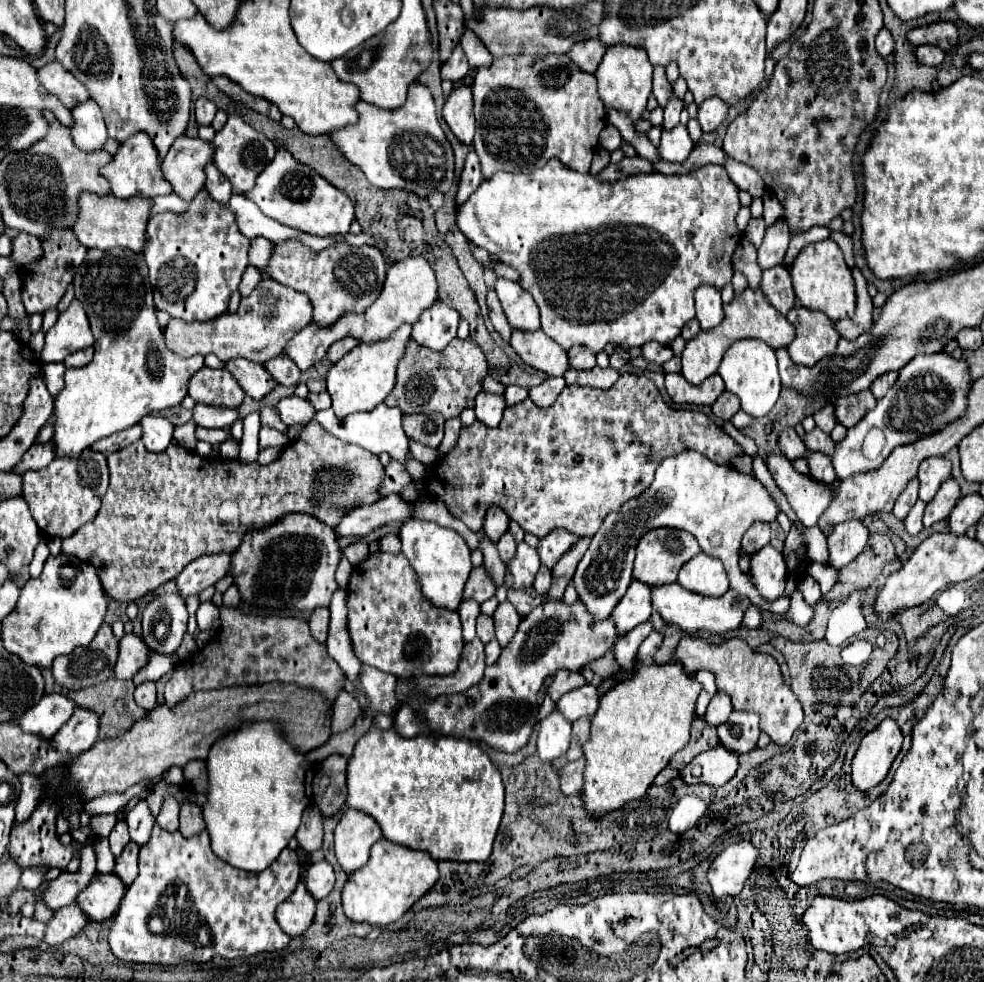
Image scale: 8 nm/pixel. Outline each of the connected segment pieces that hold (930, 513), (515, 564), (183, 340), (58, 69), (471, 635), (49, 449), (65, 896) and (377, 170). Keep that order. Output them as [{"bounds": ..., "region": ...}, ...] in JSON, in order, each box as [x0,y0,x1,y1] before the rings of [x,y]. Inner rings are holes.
[{"bounds":[923,479,961,527],"region":[[[947,479],[947,481],[941,485],[939,493],[935,495],[935,499],[933,499],[931,503],[927,503],[925,517],[923,517],[923,525],[925,525],[925,527],[931,527],[933,523],[947,519],[959,499],[961,499],[959,483],[957,483],[955,479]]]},{"bounds":[505,541,541,591],"region":[[[525,541],[519,543],[515,557],[509,563],[505,563],[505,569],[509,575],[507,589],[517,589],[517,591],[531,589],[539,567],[541,567],[541,563],[539,563],[537,549],[527,545]]]},{"bounds":[163,277,311,363],"region":[[[263,277],[261,283],[249,297],[241,299],[237,313],[223,313],[217,319],[207,323],[185,323],[181,319],[169,319],[163,329],[165,347],[181,357],[191,355],[209,355],[215,353],[223,363],[229,359],[249,359],[253,363],[265,363],[285,351],[285,343],[293,339],[297,331],[311,323],[311,303],[305,293],[293,291],[269,277]]]},{"bounds":[39,61,91,107],"region":[[[57,61],[39,69],[39,81],[65,107],[73,107],[73,103],[85,103],[85,99],[91,99],[87,87],[69,71],[65,71]]]},{"bounds":[459,599,481,643],"region":[[[465,599],[459,605],[459,615],[461,615],[461,623],[463,623],[463,639],[465,639],[465,643],[469,643],[469,639],[475,639],[475,621],[481,615],[481,607],[473,599]]]},{"bounds":[11,441,53,475],"region":[[[47,441],[45,445],[33,445],[29,447],[29,451],[25,451],[21,463],[17,463],[17,467],[13,467],[11,473],[17,473],[17,475],[23,475],[25,471],[33,469],[37,471],[39,467],[47,467],[51,461],[53,461],[53,445],[51,441]]]},{"bounds":[39,845,97,909],"region":[[[89,845],[83,847],[83,859],[81,867],[75,873],[63,871],[57,879],[49,881],[49,887],[39,895],[39,899],[45,899],[45,903],[51,909],[59,909],[65,905],[75,903],[77,895],[93,883],[93,875],[97,875],[97,865],[95,865],[95,855]]]},{"bounds":[329,83,455,199],"region":[[[419,83],[409,87],[407,103],[399,109],[381,109],[371,103],[357,103],[359,121],[339,131],[329,133],[339,145],[341,153],[361,171],[365,177],[381,189],[407,189],[423,199],[431,191],[447,193],[455,183],[455,155],[451,143],[443,135],[443,129],[435,117],[435,103],[431,91]]]}]

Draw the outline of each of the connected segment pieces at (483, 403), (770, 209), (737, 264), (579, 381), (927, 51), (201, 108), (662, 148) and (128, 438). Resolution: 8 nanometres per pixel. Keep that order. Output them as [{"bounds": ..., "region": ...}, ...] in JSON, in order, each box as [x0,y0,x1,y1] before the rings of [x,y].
[{"bounds":[475,391,505,427],"region":[[[481,391],[475,399],[475,413],[477,413],[477,421],[485,423],[487,427],[497,427],[501,421],[505,409],[505,401],[503,395],[497,393],[485,393]]]},{"bounds":[763,192,784,227],"region":[[[765,192],[763,200],[763,219],[767,227],[771,226],[776,219],[782,217],[784,211],[783,206],[776,200],[775,196],[770,192]]]},{"bounds":[733,239,761,289],"region":[[[745,239],[741,241],[739,249],[733,255],[733,269],[747,277],[751,289],[759,287],[759,283],[761,283],[761,269],[757,265],[757,249],[751,243],[747,243]]]},{"bounds":[565,367,619,389],"region":[[[593,367],[589,371],[575,371],[575,369],[569,369],[565,373],[565,383],[567,385],[589,385],[589,387],[599,387],[599,389],[609,389],[619,377],[619,371],[607,367],[607,369],[601,369],[601,367]]]},{"bounds":[917,45,945,67],"region":[[[919,45],[917,47],[917,59],[919,63],[923,65],[929,65],[929,67],[939,67],[945,59],[945,51],[935,47],[935,45]]]},{"bounds":[195,97,217,125],"region":[[[199,97],[195,101],[195,121],[197,121],[197,125],[211,125],[215,113],[217,113],[217,107],[209,99]]]},{"bounds":[659,123,693,161],"region":[[[679,123],[673,131],[665,131],[661,135],[661,145],[659,145],[659,155],[665,161],[685,161],[693,149],[693,141],[687,133],[687,127]]]},{"bounds":[91,425,141,457],"region":[[[133,425],[133,427],[127,427],[125,431],[117,431],[117,433],[105,437],[105,439],[101,439],[99,443],[93,443],[91,449],[103,453],[105,457],[109,457],[111,453],[115,453],[115,451],[119,451],[119,449],[131,445],[131,443],[137,441],[139,437],[141,437],[141,427]]]}]

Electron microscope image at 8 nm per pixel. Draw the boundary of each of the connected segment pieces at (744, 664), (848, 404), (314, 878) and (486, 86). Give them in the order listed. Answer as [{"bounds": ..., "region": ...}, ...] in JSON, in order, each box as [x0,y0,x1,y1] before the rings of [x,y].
[{"bounds":[675,637,803,745],"region":[[[689,637],[679,643],[675,661],[681,661],[687,673],[697,673],[699,669],[713,671],[717,675],[719,691],[725,691],[731,697],[733,709],[757,713],[761,717],[761,731],[767,733],[777,745],[787,745],[803,723],[801,703],[783,683],[777,661],[771,655],[753,651],[743,639],[731,639],[723,645],[709,645]]]},{"bounds":[835,391,875,427],"region":[[[861,391],[857,395],[847,395],[835,403],[835,415],[837,421],[845,427],[853,427],[859,423],[859,419],[865,417],[867,411],[875,407],[875,397],[871,391]]]},{"bounds":[305,861,335,899],"region":[[[319,861],[309,867],[305,875],[305,887],[315,899],[323,899],[325,895],[329,895],[329,891],[333,891],[333,885],[335,885],[335,875],[333,867],[327,861]]]},{"bounds":[473,55,607,179],"region":[[[503,55],[493,57],[489,67],[479,67],[473,81],[475,97],[475,119],[477,131],[473,139],[473,149],[479,155],[483,177],[489,179],[497,171],[509,173],[529,173],[543,167],[551,157],[559,157],[567,167],[589,171],[593,153],[597,149],[597,139],[607,125],[605,107],[597,95],[595,75],[581,71],[567,55]]]}]

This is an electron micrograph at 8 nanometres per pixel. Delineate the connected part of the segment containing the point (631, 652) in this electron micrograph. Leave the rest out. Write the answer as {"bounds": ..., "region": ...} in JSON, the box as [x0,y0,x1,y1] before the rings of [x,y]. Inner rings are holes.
{"bounds":[615,621,653,669],"region":[[[647,621],[639,627],[635,627],[633,633],[621,635],[617,645],[615,645],[615,659],[623,669],[633,669],[635,661],[637,661],[637,647],[641,645],[641,641],[653,631],[653,623]]]}

